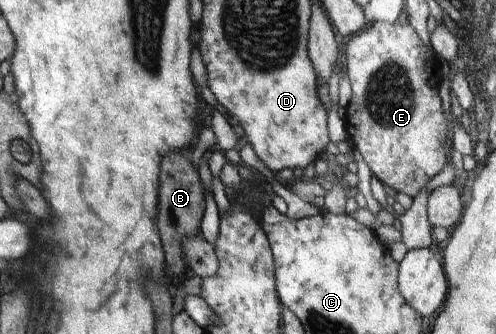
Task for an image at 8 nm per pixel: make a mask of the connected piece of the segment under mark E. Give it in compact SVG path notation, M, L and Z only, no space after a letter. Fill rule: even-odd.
M375 21L360 31L345 46L347 78L351 84L352 97L345 107L343 118L346 134L361 152L367 166L383 185L395 188L412 199L421 194L428 180L439 174L447 166L445 148L447 142L447 118L439 97L440 81L445 77L445 70L440 70L430 61L429 54L421 38L410 25L399 21L395 24Z

